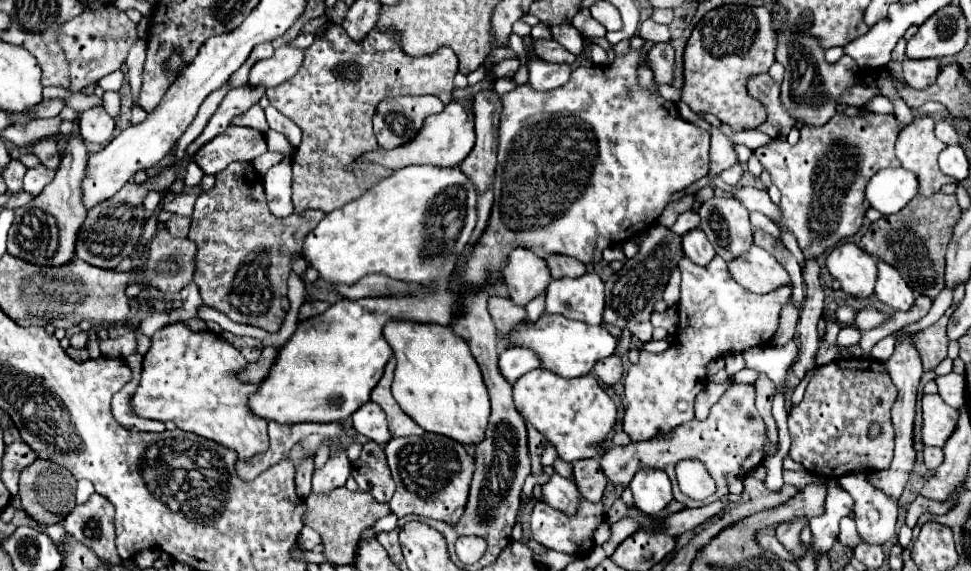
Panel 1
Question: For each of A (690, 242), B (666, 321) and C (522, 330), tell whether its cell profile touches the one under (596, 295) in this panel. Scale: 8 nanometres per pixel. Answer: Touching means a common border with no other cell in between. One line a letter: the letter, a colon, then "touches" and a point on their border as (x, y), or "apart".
A: apart
B: apart
C: touches (573, 319)

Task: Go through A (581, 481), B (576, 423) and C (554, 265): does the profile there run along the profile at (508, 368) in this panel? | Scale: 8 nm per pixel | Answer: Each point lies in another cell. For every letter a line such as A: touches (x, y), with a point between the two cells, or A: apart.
A: apart
B: touches (524, 374)
C: apart

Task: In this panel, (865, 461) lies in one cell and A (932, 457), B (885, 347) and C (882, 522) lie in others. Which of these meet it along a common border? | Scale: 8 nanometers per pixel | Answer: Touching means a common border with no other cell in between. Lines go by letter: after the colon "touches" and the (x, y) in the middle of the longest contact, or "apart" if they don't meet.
A: apart
B: touches (875, 362)
C: touches (854, 471)

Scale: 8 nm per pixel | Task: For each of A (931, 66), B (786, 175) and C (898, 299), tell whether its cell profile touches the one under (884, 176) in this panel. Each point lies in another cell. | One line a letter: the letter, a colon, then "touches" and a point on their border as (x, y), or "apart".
A: apart
B: touches (870, 178)
C: apart

